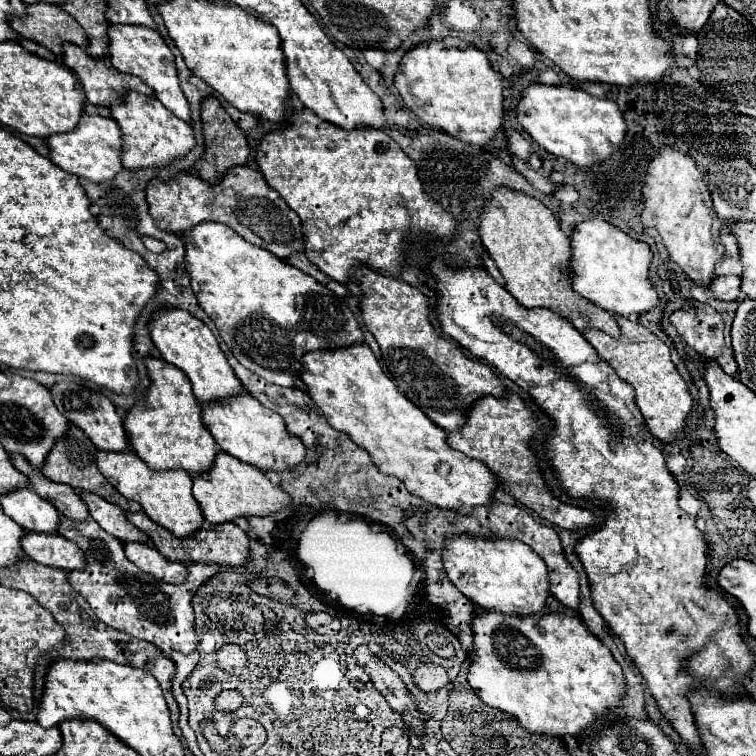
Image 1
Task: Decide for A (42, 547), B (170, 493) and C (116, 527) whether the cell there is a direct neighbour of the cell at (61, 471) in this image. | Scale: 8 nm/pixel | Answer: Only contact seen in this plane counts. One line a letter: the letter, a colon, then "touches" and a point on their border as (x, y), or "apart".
A: apart
B: touches (113, 486)
C: touches (104, 499)

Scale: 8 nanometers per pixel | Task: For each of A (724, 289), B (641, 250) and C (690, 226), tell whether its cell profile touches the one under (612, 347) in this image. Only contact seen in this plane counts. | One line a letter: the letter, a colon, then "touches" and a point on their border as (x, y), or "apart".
A: apart
B: touches (627, 316)
C: apart

